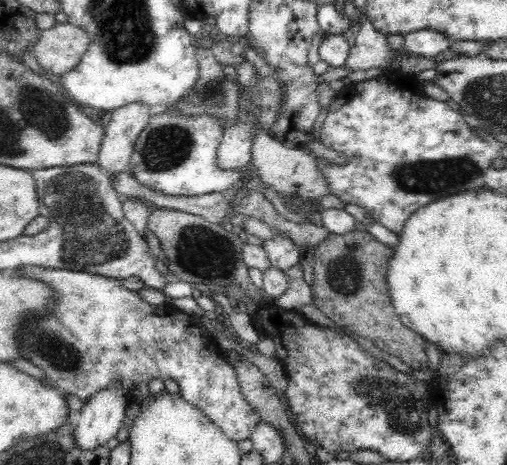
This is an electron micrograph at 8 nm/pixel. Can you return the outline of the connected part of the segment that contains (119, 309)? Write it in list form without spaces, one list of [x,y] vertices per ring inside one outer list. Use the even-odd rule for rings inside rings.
[[[23,266],[18,269],[27,278],[41,280],[53,291],[57,291],[54,309],[41,322],[29,322],[21,336],[21,348],[25,358],[31,364],[46,372],[48,380],[65,394],[73,394],[83,401],[88,401],[96,392],[121,385],[123,395],[139,383],[159,379],[163,383],[171,379],[177,382],[181,399],[199,409],[215,426],[219,427],[227,438],[236,443],[250,438],[257,422],[261,419],[257,411],[247,402],[241,392],[240,382],[235,369],[219,352],[207,352],[207,342],[211,340],[203,332],[198,318],[188,315],[174,305],[155,306],[141,299],[138,292],[127,290],[116,278],[102,277],[74,270]],[[221,358],[221,364],[215,362]]]

